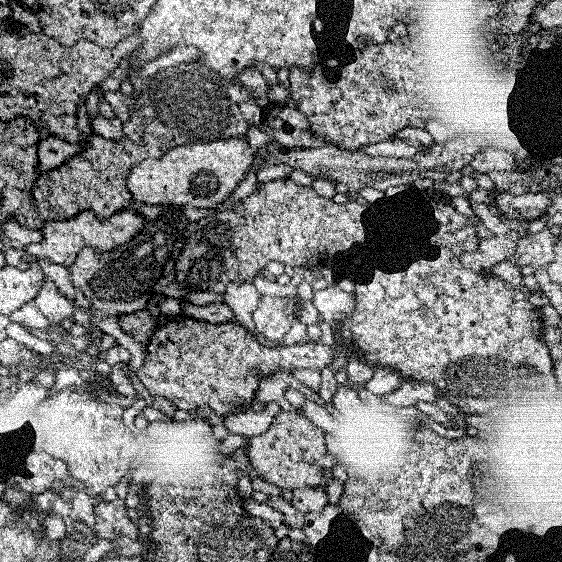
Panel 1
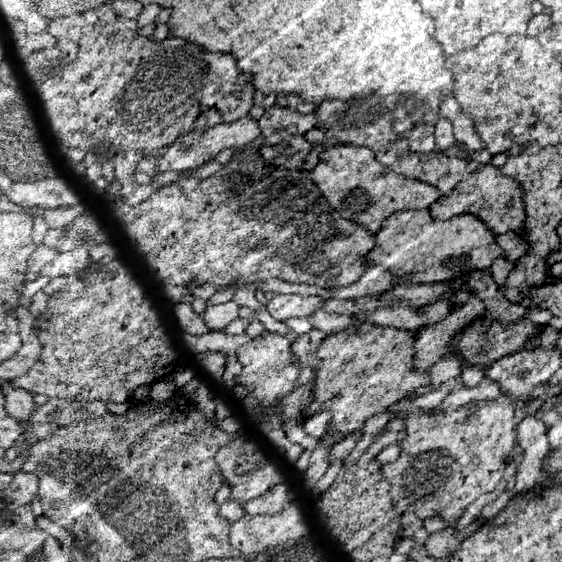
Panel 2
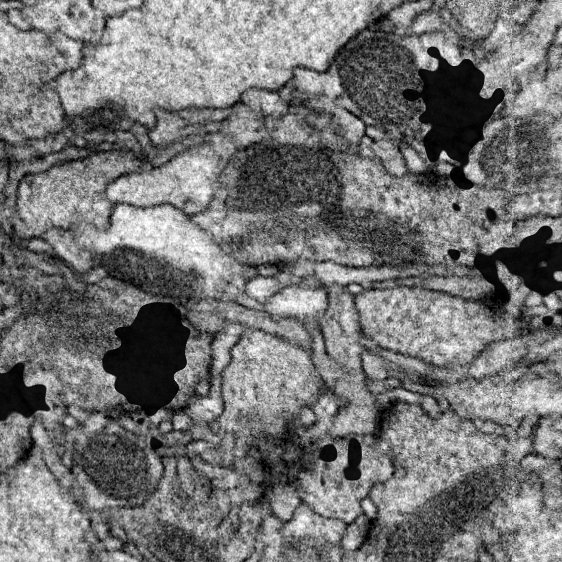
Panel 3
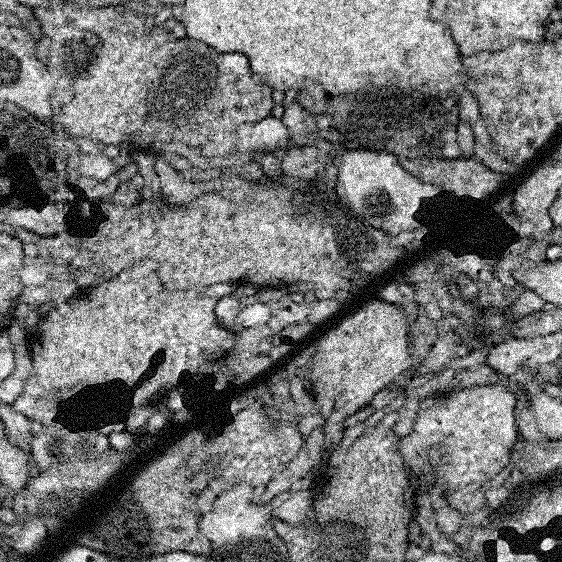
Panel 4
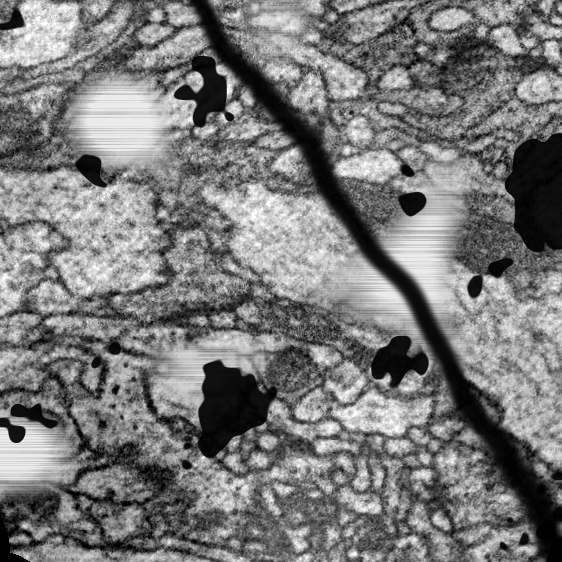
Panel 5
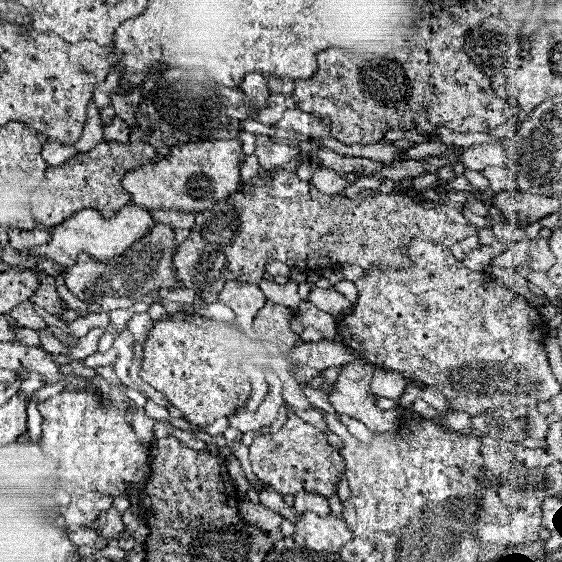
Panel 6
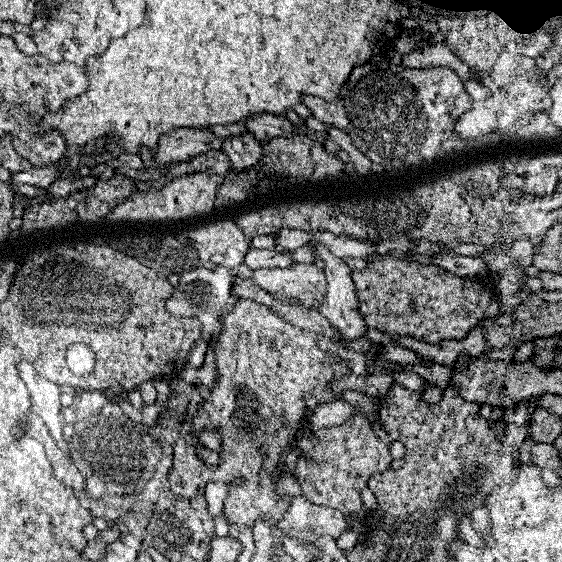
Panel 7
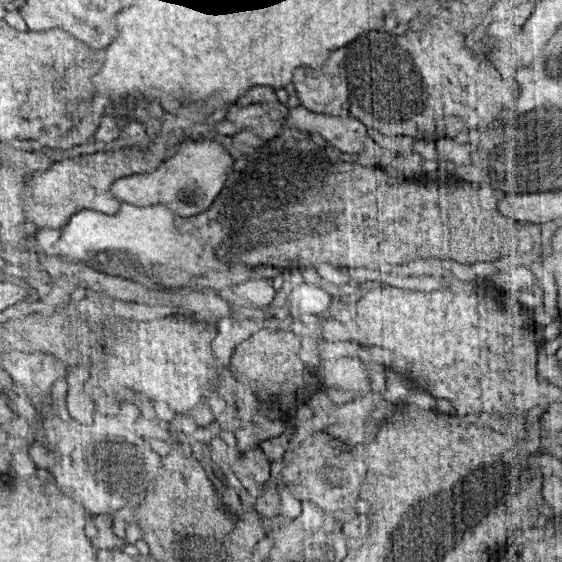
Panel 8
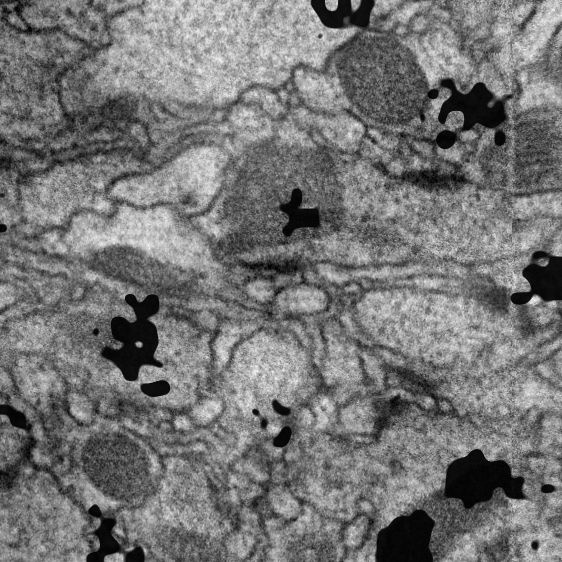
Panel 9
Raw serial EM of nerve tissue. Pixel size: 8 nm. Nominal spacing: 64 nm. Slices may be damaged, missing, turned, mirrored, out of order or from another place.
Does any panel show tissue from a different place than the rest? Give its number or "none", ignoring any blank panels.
5

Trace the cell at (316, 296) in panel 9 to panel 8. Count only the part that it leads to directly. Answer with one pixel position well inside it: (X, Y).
(312, 299)

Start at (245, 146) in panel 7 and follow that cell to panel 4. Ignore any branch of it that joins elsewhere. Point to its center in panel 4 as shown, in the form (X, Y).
(299, 125)

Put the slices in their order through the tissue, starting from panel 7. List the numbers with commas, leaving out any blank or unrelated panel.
7, 3, 9, 8, 2, 4, 6, 1

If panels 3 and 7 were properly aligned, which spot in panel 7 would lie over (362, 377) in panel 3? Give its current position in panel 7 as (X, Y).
(359, 362)

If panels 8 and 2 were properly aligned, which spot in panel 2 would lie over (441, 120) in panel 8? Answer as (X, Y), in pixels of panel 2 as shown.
(98, 133)

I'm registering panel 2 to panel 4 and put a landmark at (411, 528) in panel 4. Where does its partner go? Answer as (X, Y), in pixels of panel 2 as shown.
(394, 550)

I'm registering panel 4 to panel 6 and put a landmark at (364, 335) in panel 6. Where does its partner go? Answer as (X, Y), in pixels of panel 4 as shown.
(208, 346)

